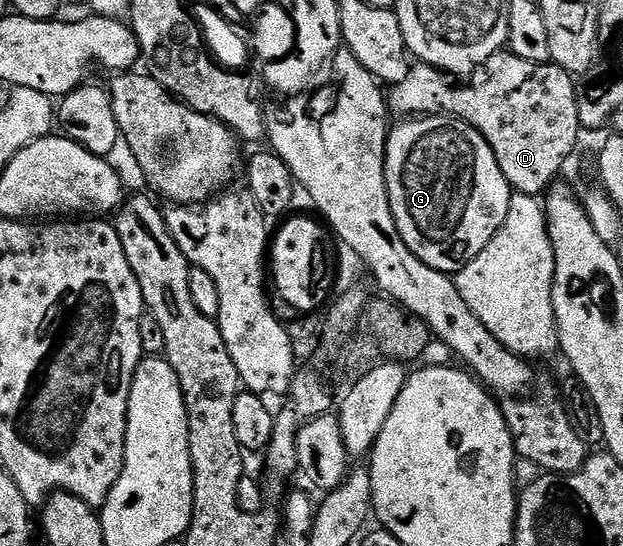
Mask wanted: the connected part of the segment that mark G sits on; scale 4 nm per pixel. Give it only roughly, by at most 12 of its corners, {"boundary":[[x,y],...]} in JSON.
{"boundary":[[398,122],[385,179],[403,244],[456,276],[515,191],[485,137]]}

